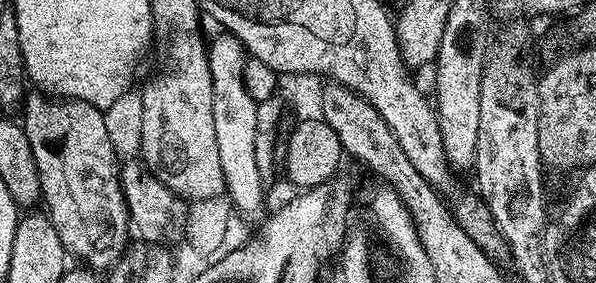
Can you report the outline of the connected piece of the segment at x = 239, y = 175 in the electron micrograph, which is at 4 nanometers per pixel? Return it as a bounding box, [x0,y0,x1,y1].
[208,33,265,215]

